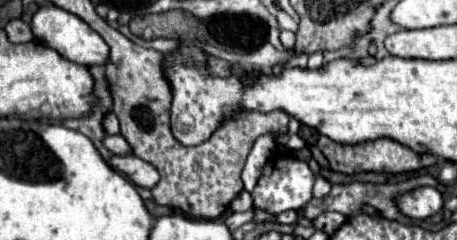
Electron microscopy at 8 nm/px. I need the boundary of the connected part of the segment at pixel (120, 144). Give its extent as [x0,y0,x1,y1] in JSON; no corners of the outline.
[102,134,130,154]

